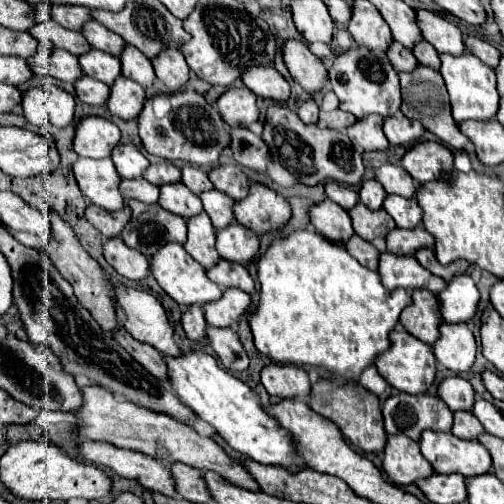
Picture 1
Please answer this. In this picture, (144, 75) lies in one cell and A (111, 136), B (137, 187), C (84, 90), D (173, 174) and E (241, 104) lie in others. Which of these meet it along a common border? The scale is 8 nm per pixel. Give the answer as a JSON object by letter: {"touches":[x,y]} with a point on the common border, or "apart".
{"A":"apart","B":"apart","C":"apart","D":"apart","E":"apart"}

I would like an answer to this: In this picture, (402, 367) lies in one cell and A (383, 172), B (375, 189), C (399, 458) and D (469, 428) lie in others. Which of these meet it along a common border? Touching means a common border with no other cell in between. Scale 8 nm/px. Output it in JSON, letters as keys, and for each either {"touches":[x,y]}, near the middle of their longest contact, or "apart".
{"A":"apart","B":"apart","C":"apart","D":"apart"}

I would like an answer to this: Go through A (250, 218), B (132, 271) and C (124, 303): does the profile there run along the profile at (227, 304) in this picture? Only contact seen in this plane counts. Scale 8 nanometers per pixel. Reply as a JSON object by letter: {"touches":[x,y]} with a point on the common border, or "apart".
{"A":"apart","B":"apart","C":"apart"}

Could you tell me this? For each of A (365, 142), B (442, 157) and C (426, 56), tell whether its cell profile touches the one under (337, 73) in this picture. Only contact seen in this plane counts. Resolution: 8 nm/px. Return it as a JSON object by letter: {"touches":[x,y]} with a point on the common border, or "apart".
{"A":{"touches":[370,114]},"B":"apart","C":"apart"}

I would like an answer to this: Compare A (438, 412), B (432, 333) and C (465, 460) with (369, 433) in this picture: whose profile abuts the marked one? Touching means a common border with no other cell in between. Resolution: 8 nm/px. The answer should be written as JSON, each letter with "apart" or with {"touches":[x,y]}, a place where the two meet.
{"A":{"touches":[383,418]},"B":"apart","C":"apart"}

